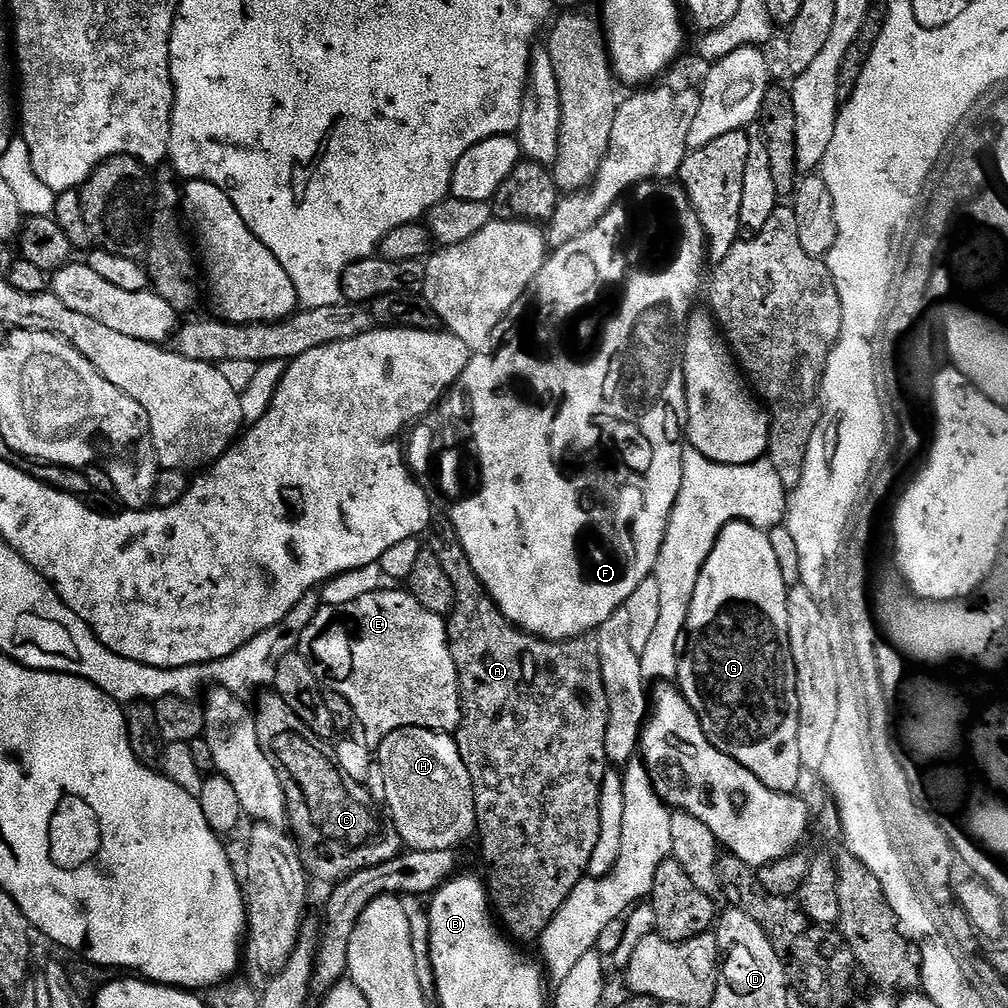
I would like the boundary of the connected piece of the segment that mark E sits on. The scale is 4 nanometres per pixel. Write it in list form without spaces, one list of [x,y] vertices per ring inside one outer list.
[[[407,590],[366,594],[341,608],[321,606],[304,632],[302,651],[313,664],[321,685],[348,699],[364,731],[362,740],[369,746],[379,746],[394,730],[403,728],[428,728],[431,732],[452,734],[460,726],[460,679],[448,645],[445,617],[426,610]]]

